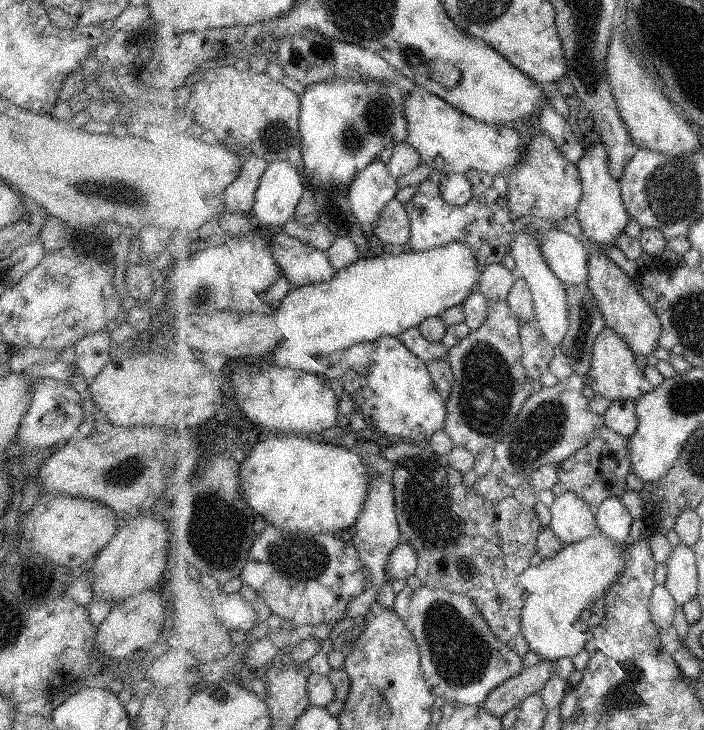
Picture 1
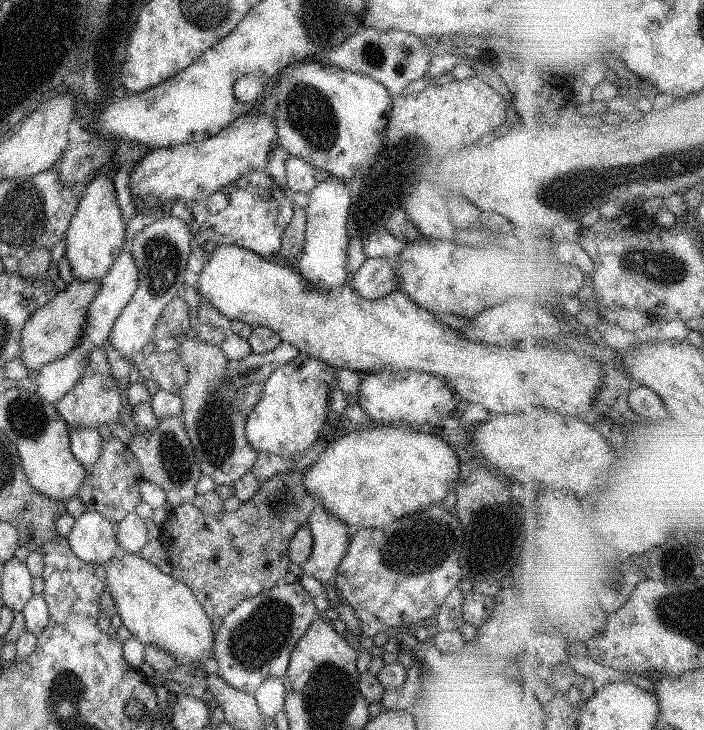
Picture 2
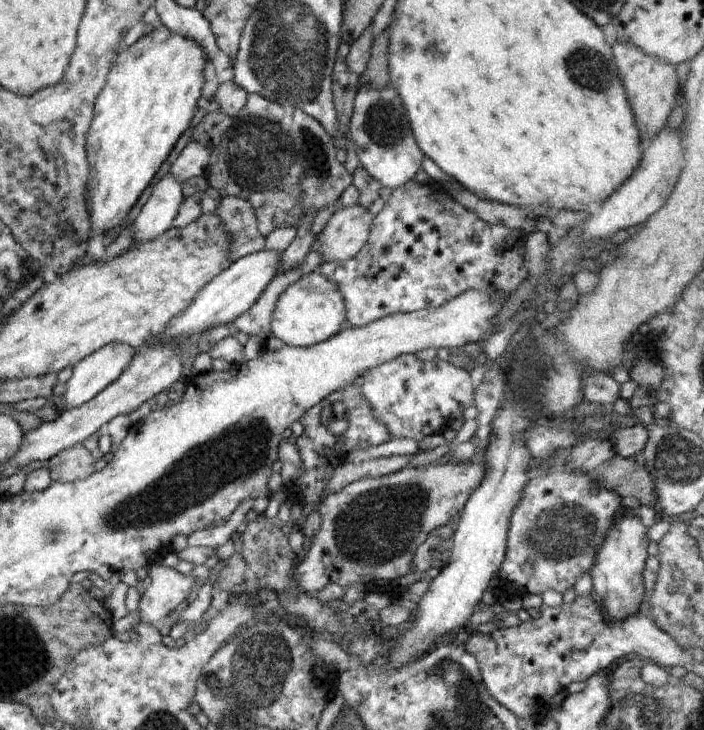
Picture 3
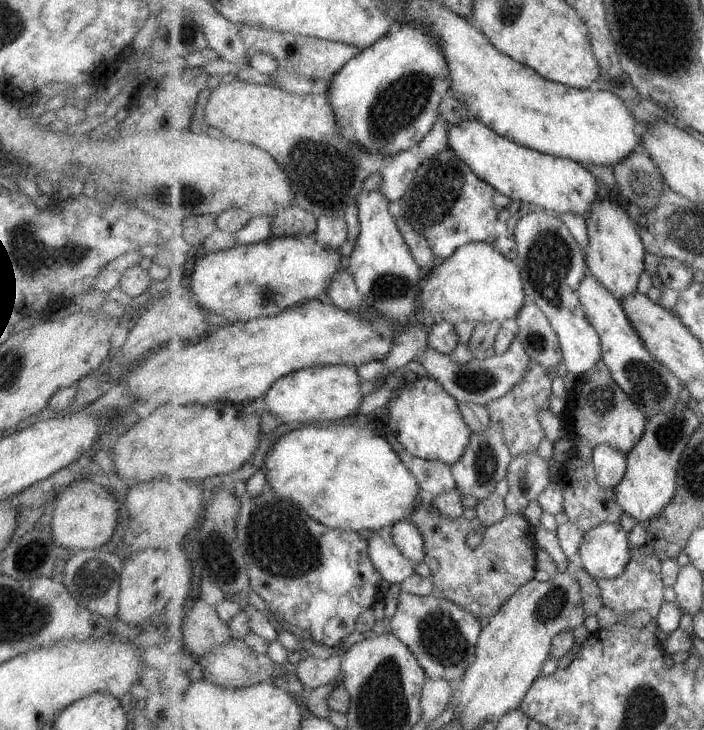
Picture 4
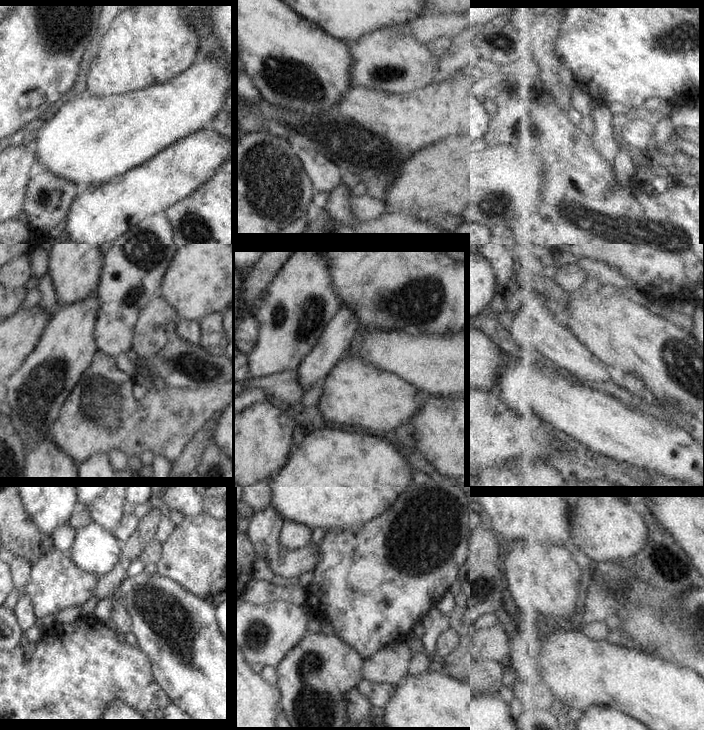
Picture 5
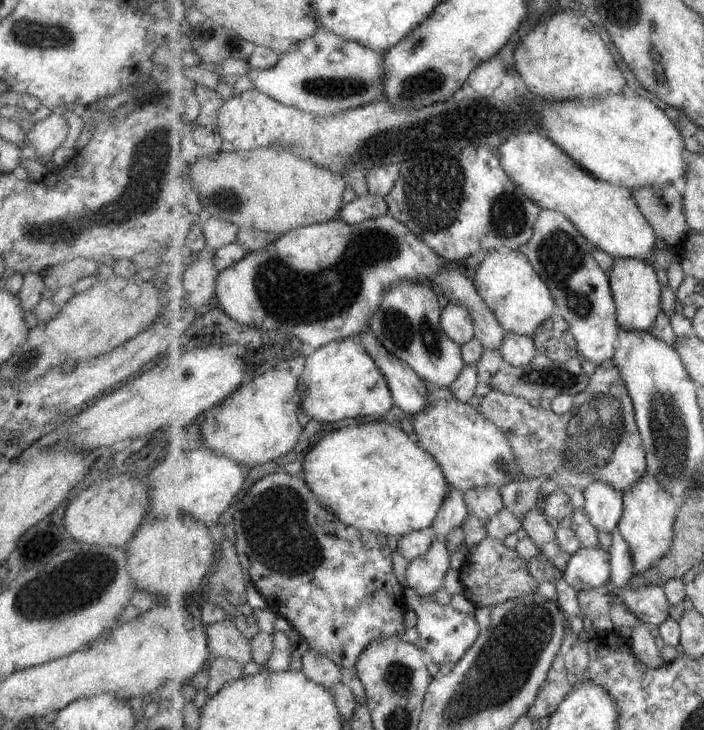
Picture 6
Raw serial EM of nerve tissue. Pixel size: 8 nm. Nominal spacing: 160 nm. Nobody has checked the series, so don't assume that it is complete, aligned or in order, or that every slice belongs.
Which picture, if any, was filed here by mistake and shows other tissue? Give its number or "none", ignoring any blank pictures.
3

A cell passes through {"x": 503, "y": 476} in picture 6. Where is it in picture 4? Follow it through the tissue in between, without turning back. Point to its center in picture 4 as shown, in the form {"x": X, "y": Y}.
{"x": 428, "y": 420}

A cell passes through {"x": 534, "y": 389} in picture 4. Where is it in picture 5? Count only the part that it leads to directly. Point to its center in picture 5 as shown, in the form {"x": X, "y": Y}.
{"x": 98, "y": 416}

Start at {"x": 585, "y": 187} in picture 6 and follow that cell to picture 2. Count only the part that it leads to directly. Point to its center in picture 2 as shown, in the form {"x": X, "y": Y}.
{"x": 189, "y": 172}

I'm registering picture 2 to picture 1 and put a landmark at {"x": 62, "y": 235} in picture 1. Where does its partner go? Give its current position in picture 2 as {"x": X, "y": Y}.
{"x": 648, "y": 226}

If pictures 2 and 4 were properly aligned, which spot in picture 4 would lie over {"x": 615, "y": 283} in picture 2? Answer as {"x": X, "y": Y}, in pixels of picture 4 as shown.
{"x": 88, "y": 283}

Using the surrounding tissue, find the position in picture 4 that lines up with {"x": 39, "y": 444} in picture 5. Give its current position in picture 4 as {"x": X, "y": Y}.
{"x": 660, "y": 454}

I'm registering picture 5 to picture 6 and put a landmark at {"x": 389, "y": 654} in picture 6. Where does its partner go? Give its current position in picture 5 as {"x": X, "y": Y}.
{"x": 316, "y": 650}

